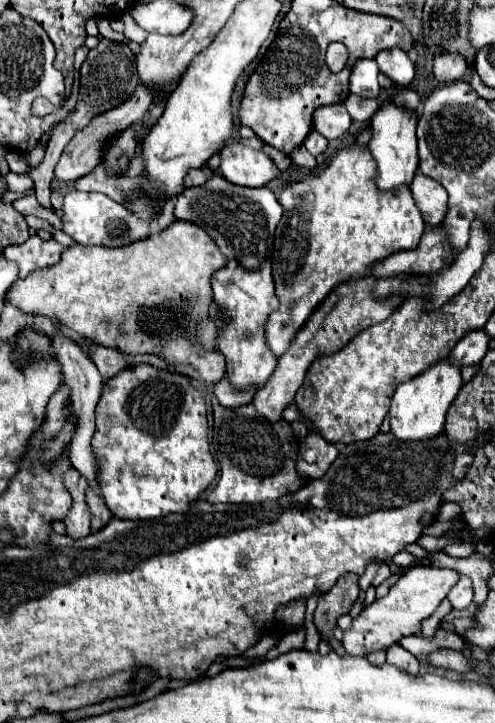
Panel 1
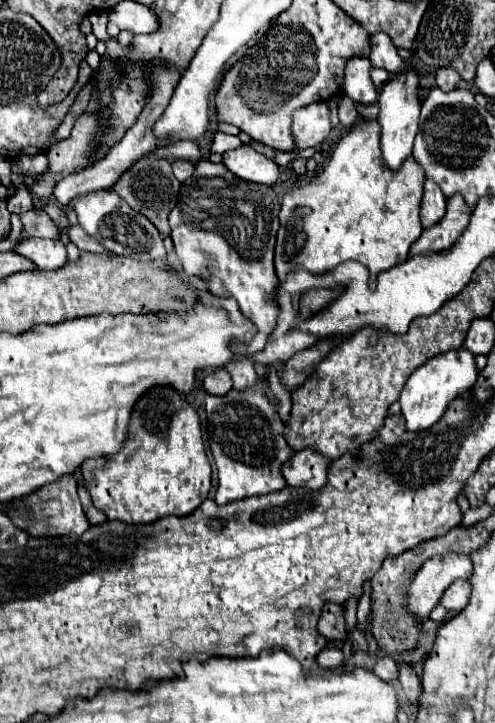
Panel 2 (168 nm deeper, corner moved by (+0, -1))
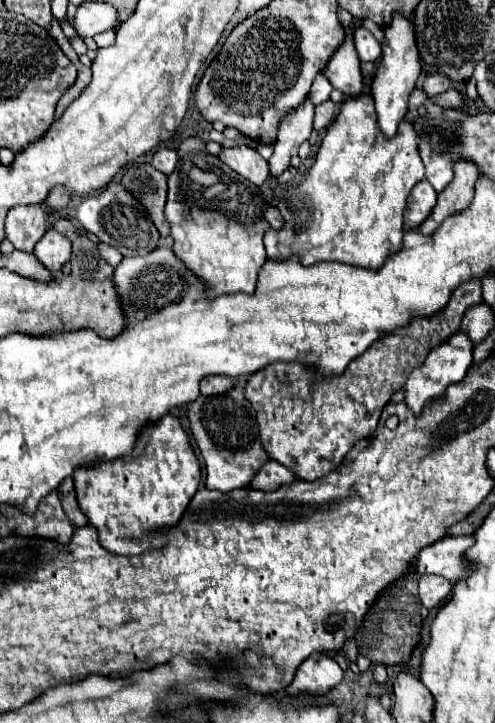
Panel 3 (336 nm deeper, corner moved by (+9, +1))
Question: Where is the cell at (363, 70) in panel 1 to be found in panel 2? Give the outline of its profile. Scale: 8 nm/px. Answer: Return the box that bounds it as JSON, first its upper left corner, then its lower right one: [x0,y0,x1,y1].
[343,58,377,104]

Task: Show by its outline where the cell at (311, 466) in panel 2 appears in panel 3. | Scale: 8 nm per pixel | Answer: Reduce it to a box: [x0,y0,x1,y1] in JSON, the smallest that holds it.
[254,460,296,490]

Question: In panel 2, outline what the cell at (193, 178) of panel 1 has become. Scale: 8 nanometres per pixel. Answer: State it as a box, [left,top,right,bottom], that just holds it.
[173,160,195,182]

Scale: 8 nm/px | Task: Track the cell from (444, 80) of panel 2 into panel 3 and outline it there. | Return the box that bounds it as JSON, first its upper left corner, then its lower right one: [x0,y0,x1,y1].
[424,74,450,98]

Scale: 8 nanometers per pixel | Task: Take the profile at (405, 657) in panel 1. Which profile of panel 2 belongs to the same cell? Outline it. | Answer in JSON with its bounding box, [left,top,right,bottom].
[399,664,421,704]

